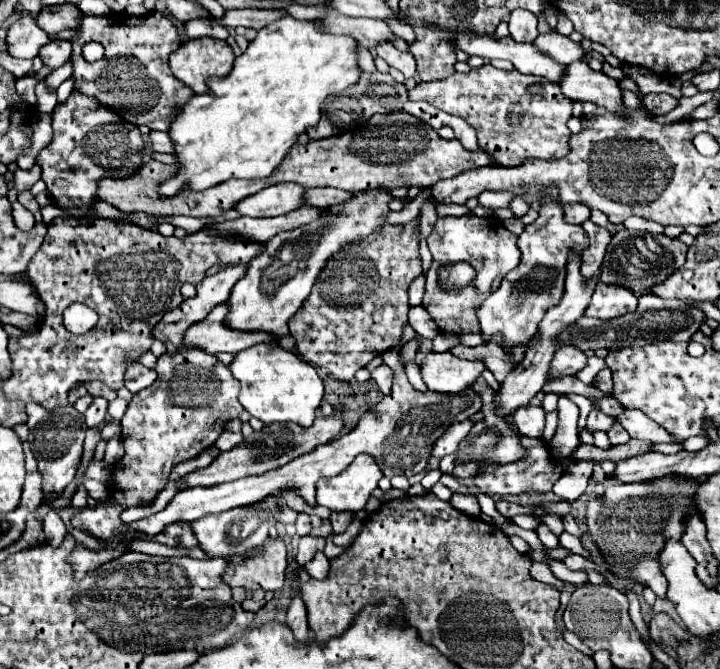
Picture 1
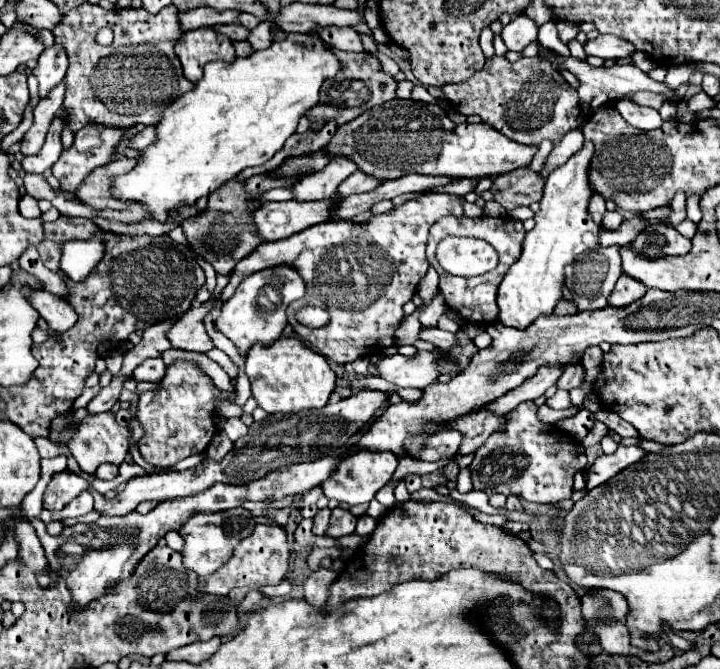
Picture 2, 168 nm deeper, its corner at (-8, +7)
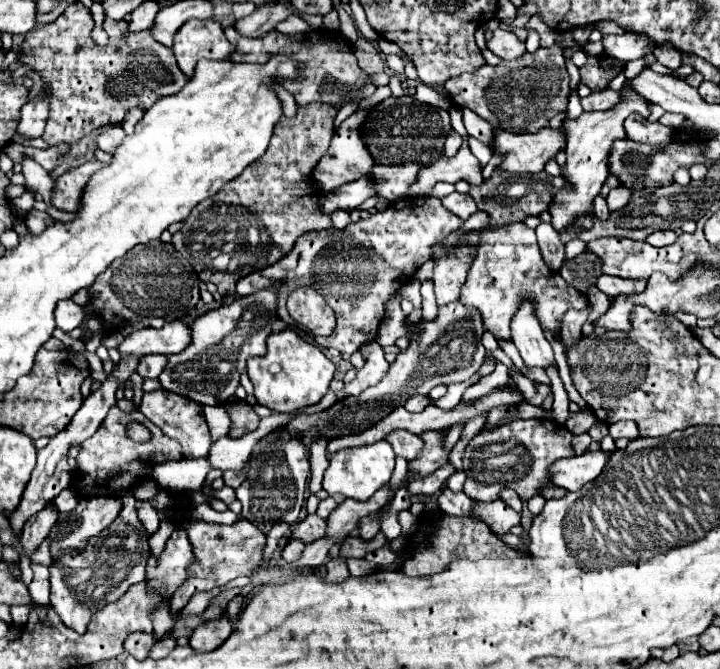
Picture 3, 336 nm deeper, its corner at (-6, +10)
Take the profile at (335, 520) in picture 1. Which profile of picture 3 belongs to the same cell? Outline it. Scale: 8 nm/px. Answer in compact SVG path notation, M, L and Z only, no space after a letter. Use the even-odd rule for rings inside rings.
M306 516L292 530L292 538L300 538L300 540L304 540L308 544L308 542L314 542L318 538L324 538L326 530L328 530L326 520L318 520L318 516Z

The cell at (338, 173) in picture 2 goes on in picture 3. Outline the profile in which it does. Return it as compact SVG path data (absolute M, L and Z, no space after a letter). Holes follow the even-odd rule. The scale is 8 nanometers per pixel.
M368 108L362 110L362 112L354 112L350 118L346 118L340 128L336 130L336 134L332 136L332 146L328 148L328 152L320 158L320 162L316 164L314 168L314 182L318 184L320 190L324 192L330 192L346 182L352 182L352 180L358 180L362 178L364 174L370 172L370 168L374 166L374 160L370 160L370 154L366 152L366 148L362 148L362 140L358 136L358 120L362 120L362 116L366 116Z

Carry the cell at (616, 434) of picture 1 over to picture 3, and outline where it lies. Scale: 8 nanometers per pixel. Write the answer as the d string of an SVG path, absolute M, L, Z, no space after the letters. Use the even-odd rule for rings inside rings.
M616 422L616 424L610 424L608 430L610 430L610 436L614 440L618 440L618 438L636 440L638 438L638 428L634 422Z

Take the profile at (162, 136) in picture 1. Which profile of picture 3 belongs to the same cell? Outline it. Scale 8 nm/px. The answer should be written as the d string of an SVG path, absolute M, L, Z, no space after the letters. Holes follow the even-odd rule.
M116 125L113 127L105 128L98 139L95 140L95 145L98 149L114 154L117 147L121 144L126 134L122 129L121 125Z

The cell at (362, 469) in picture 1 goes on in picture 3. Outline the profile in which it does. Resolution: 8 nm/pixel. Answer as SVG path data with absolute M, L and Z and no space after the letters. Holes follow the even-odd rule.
M378 440L368 446L358 448L346 448L330 458L330 466L324 472L324 490L332 494L344 494L346 498L354 500L368 500L378 488L388 484L392 472L394 472L394 450L386 440Z

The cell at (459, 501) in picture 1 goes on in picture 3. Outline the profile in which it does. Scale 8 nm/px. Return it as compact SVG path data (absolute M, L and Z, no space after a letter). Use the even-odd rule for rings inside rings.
M475 500L472 518L484 520L494 534L508 534L512 526L520 524L520 514L514 512L504 500L484 503Z

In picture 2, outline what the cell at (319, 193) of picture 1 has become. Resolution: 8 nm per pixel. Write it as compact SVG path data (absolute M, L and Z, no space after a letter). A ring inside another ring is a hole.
M356 171L354 175L350 175L340 187L338 187L338 193L348 197L352 193L368 193L368 191L374 191L376 187L380 187L382 181L372 177L372 175L364 175L362 171Z

